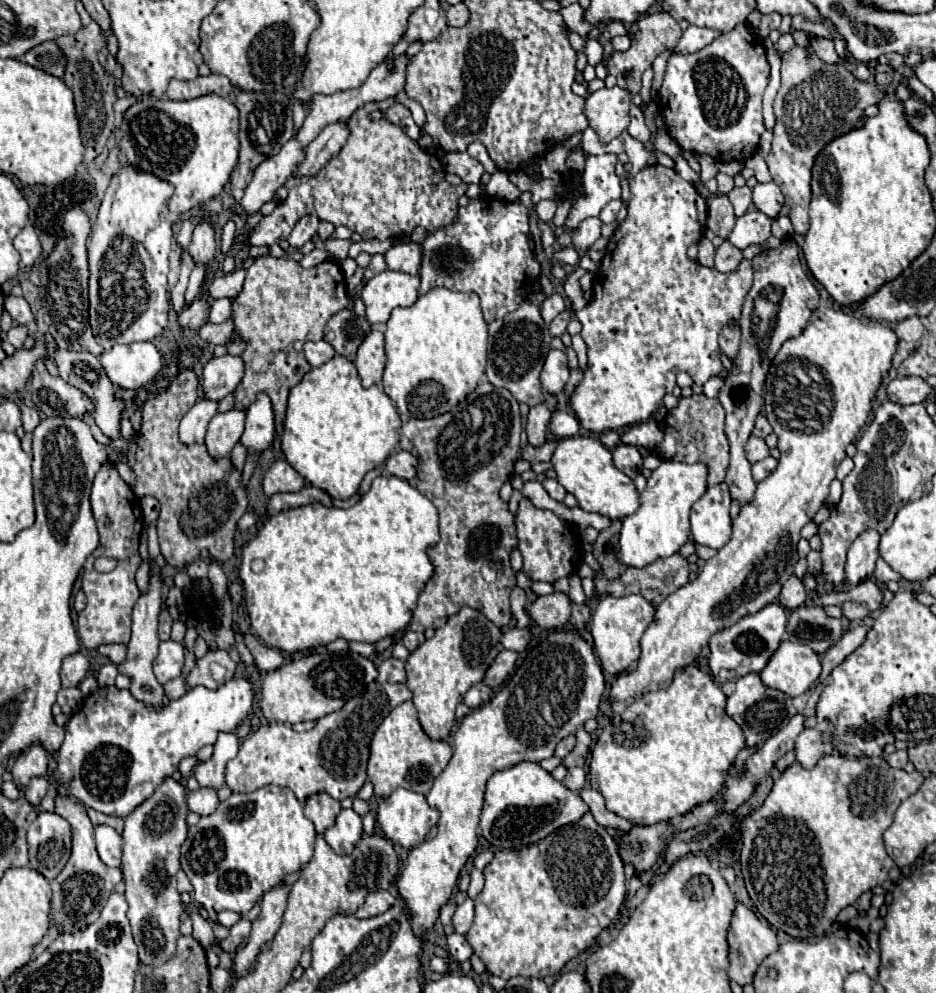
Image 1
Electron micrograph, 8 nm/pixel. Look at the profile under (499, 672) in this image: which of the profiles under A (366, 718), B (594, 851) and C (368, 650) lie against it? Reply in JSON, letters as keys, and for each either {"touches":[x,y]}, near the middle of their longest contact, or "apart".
{"A":"apart","B":"apart","C":"apart"}

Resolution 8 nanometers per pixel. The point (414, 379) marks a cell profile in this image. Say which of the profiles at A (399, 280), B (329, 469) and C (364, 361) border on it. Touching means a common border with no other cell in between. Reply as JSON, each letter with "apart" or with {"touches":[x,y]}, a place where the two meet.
{"A":{"touches":[401,306]},"B":{"touches":[392,401]},"C":{"touches":[385,356]}}

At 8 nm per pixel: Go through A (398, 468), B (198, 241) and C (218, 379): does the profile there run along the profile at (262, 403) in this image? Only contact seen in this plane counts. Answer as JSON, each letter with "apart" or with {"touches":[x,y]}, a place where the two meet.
{"A":"apart","B":"apart","C":"apart"}

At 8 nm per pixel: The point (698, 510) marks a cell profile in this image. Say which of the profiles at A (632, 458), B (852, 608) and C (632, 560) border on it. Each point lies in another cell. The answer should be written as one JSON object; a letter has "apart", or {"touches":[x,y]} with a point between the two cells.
{"A":"apart","B":"apart","C":{"touches":[690,511]}}

